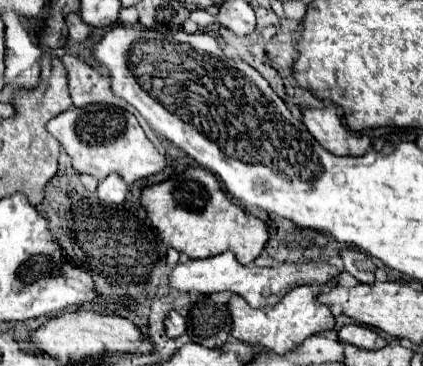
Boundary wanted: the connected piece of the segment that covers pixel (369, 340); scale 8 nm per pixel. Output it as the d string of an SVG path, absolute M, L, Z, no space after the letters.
M345 325L337 335L339 341L351 343L359 349L383 349L387 345L387 341L377 331L363 325Z

